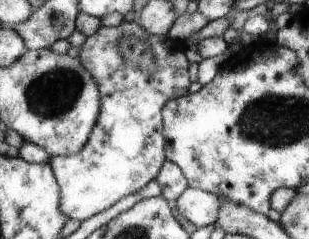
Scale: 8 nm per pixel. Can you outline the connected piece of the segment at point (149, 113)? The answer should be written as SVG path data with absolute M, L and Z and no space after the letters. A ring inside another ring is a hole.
M124 20L117 26L99 27L97 32L81 45L78 57L79 62L89 69L89 73L93 75L93 79L100 87L101 113L88 144L85 144L80 153L71 156L51 156L48 165L52 167L56 181L60 185L61 211L68 219L82 223L156 180L167 160L167 139L164 137L165 105L167 101L187 94L187 87L191 81L187 77L189 63L183 53L183 43L171 41L167 35L149 34L136 22L129 23ZM121 37L137 37L149 43L153 53L153 63L151 63L153 71L145 71L127 63L127 59L121 55Z

